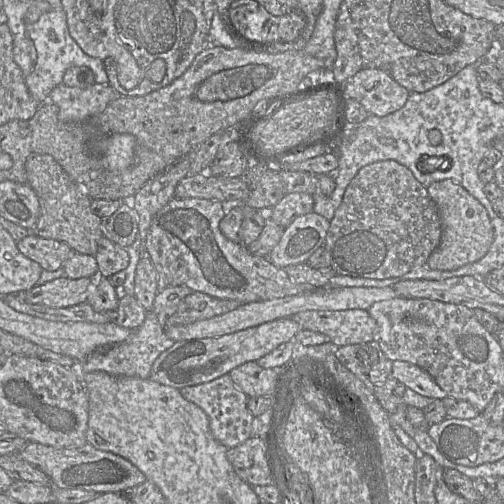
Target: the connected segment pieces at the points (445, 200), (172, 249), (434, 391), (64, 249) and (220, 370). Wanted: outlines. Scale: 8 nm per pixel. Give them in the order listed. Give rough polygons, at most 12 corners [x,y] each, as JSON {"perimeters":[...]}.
{"perimeters":[[[450,179],[427,191],[441,242],[428,267],[484,257],[494,229],[484,206]],[[174,197],[143,250],[158,292],[246,304],[317,289],[219,229],[227,205]],[[392,361],[391,375],[432,399],[447,394],[422,368]],[[33,232],[17,242],[22,254],[55,271],[74,252]],[[279,318],[215,338],[176,341],[149,379],[178,390],[210,382],[293,340]]]}

